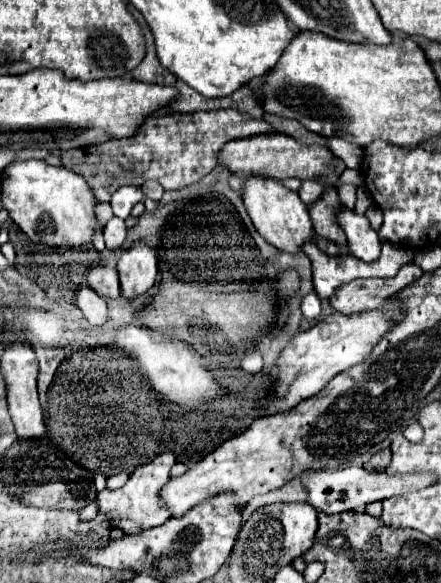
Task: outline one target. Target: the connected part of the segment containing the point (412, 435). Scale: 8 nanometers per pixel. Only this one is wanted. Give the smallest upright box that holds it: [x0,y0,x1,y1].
[403,422,423,443]

